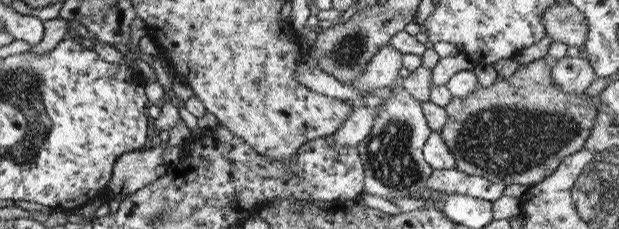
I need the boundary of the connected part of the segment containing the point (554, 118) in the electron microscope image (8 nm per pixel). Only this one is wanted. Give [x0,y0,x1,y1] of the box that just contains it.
[439,58,600,186]

